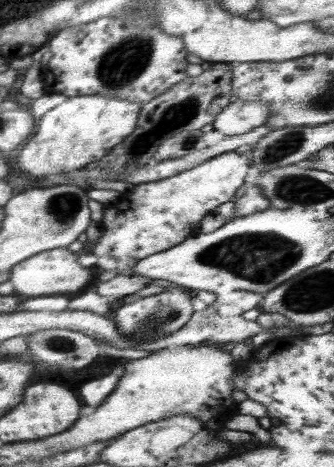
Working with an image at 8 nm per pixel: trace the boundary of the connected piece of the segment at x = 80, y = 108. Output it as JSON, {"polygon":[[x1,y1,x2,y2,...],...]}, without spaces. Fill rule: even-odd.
{"polygon":[[84,94,68,98,37,121,33,135,17,156,16,166,20,166,20,170,16,172,28,172,32,176,57,175,97,162,134,132,141,110,139,102,112,98,111,95]]}

